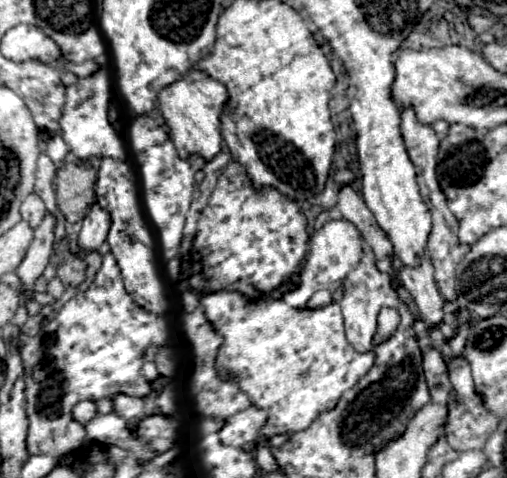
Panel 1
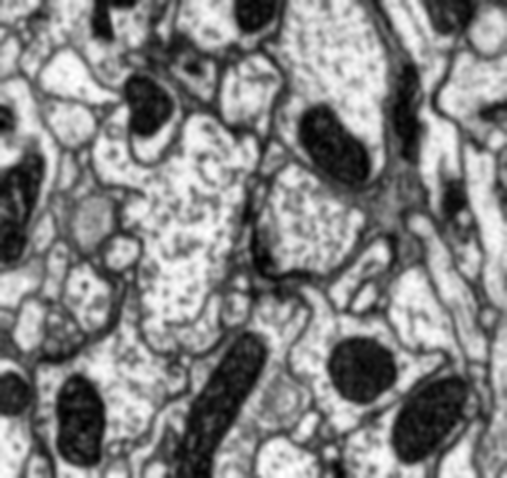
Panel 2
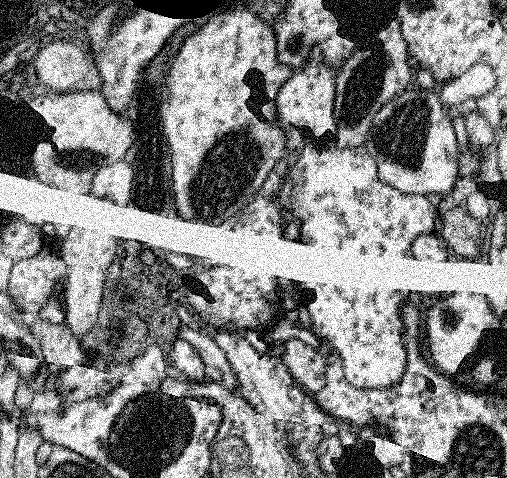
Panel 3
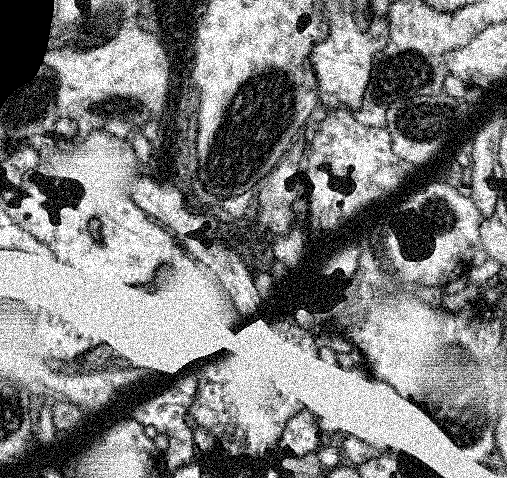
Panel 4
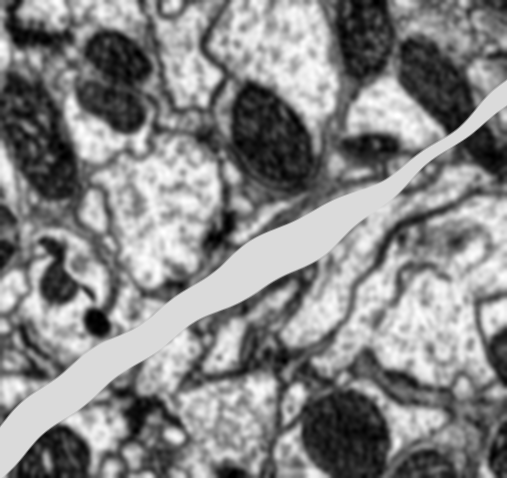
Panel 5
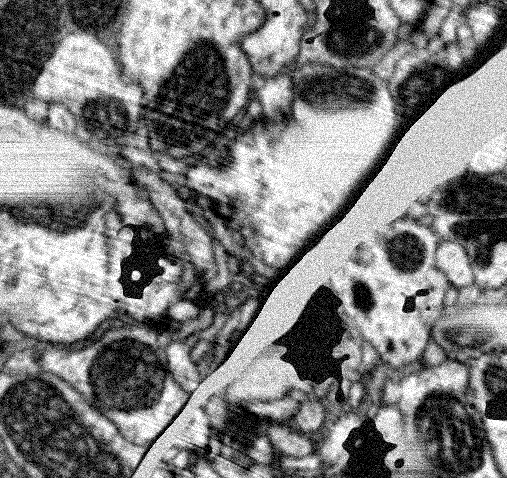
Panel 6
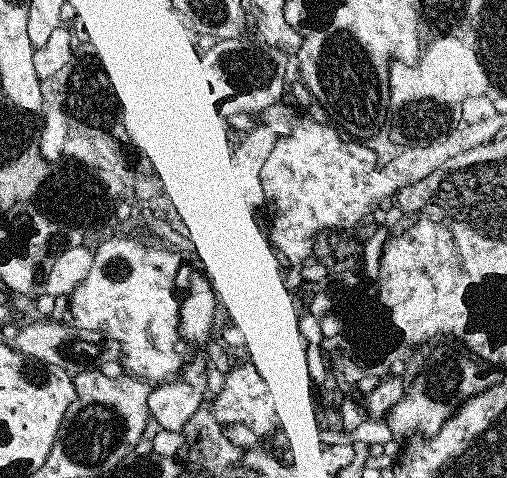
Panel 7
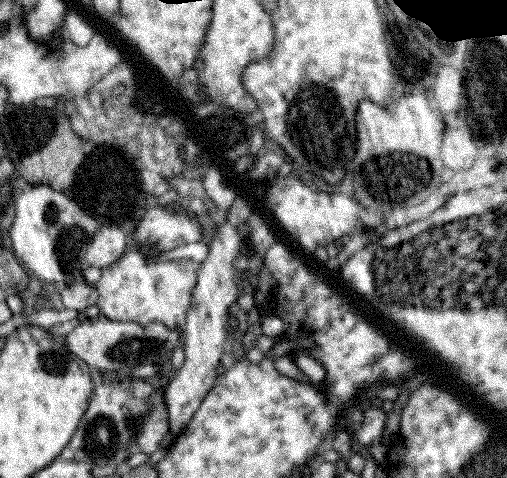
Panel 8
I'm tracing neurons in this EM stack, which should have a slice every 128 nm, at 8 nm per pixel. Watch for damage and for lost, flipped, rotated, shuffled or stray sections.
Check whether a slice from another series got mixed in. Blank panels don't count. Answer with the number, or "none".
none

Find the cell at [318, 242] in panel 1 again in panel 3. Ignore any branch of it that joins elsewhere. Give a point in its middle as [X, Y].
[216, 368]

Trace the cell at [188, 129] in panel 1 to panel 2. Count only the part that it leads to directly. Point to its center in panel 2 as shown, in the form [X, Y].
[247, 90]

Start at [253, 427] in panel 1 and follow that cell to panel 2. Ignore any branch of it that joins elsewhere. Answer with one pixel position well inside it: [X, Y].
[306, 429]

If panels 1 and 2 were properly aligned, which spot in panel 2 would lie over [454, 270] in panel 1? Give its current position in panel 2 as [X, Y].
[506, 276]

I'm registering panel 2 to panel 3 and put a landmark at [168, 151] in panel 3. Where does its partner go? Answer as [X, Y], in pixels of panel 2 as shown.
[383, 103]

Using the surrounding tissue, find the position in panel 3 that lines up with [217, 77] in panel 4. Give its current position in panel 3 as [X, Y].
[188, 129]

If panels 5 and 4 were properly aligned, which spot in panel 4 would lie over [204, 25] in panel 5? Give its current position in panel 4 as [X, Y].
[342, 1]

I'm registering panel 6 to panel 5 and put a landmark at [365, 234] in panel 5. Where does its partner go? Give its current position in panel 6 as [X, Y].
[115, 188]

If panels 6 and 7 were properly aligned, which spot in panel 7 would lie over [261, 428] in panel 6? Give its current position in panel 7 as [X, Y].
[325, 408]

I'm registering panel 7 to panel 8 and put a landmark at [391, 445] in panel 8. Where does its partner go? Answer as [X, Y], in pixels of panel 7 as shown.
[400, 433]

